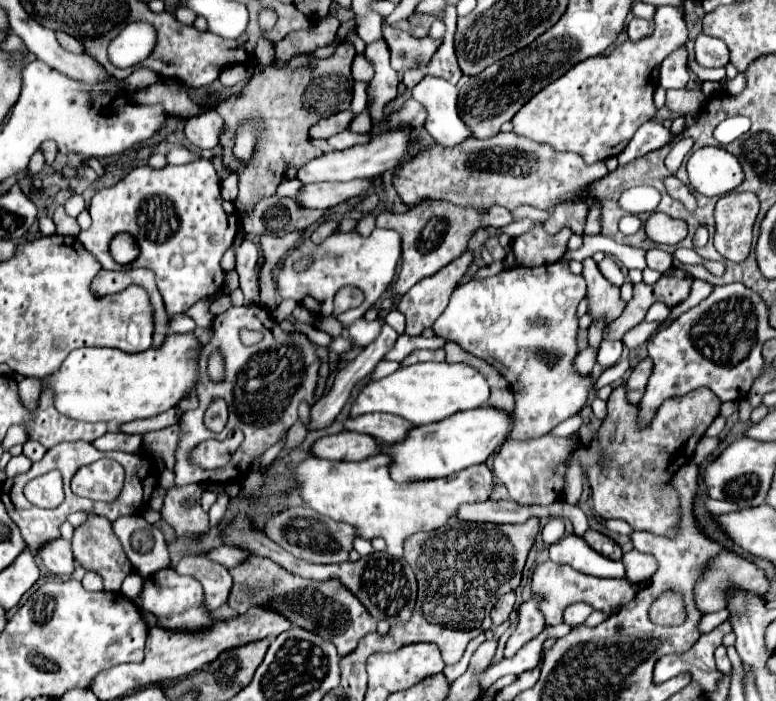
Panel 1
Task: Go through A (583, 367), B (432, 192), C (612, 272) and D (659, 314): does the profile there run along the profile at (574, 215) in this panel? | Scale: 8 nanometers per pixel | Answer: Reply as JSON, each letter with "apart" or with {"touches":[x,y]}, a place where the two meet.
{"A":"apart","B":{"touches":[561,203]},"C":"apart","D":"apart"}

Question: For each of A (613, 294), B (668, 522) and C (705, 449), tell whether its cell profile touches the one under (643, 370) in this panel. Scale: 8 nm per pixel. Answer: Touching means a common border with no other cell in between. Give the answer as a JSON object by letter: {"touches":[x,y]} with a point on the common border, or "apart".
{"A":"apart","B":{"touches":[626,397]},"C":"apart"}

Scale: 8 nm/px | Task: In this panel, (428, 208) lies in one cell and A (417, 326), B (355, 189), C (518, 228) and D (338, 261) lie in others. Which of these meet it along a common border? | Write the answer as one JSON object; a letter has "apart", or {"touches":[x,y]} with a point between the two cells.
{"A":{"touches":[433,274]},"B":"apart","C":{"touches":[505,225]},"D":{"touches":[402,249]}}

